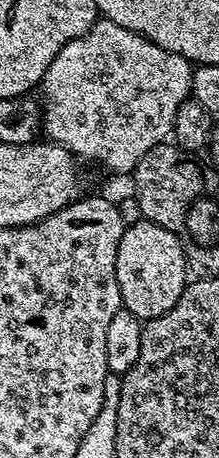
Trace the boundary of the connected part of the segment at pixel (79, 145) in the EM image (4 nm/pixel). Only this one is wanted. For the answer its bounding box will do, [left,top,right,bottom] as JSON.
[38,17,193,175]

